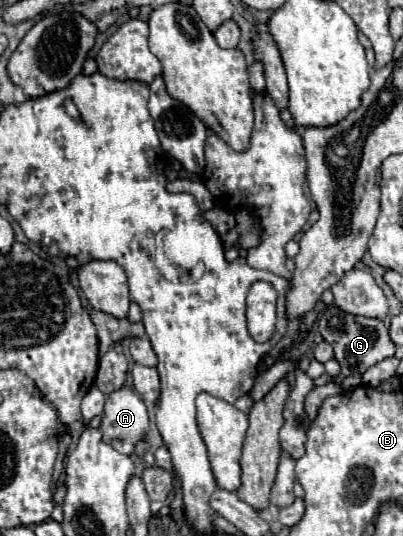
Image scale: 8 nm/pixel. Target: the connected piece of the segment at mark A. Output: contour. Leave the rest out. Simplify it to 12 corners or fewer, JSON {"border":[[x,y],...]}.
{"border":[[127,386],[107,394],[105,444],[131,454],[145,436],[147,408]]}

